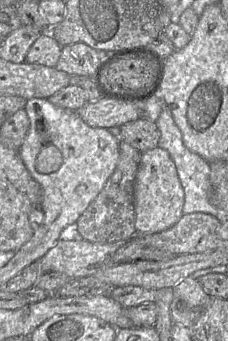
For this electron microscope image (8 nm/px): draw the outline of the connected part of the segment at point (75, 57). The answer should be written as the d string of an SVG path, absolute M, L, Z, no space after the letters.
M76 43L62 47L56 68L69 76L92 77L97 73L102 63L97 50L85 43Z

